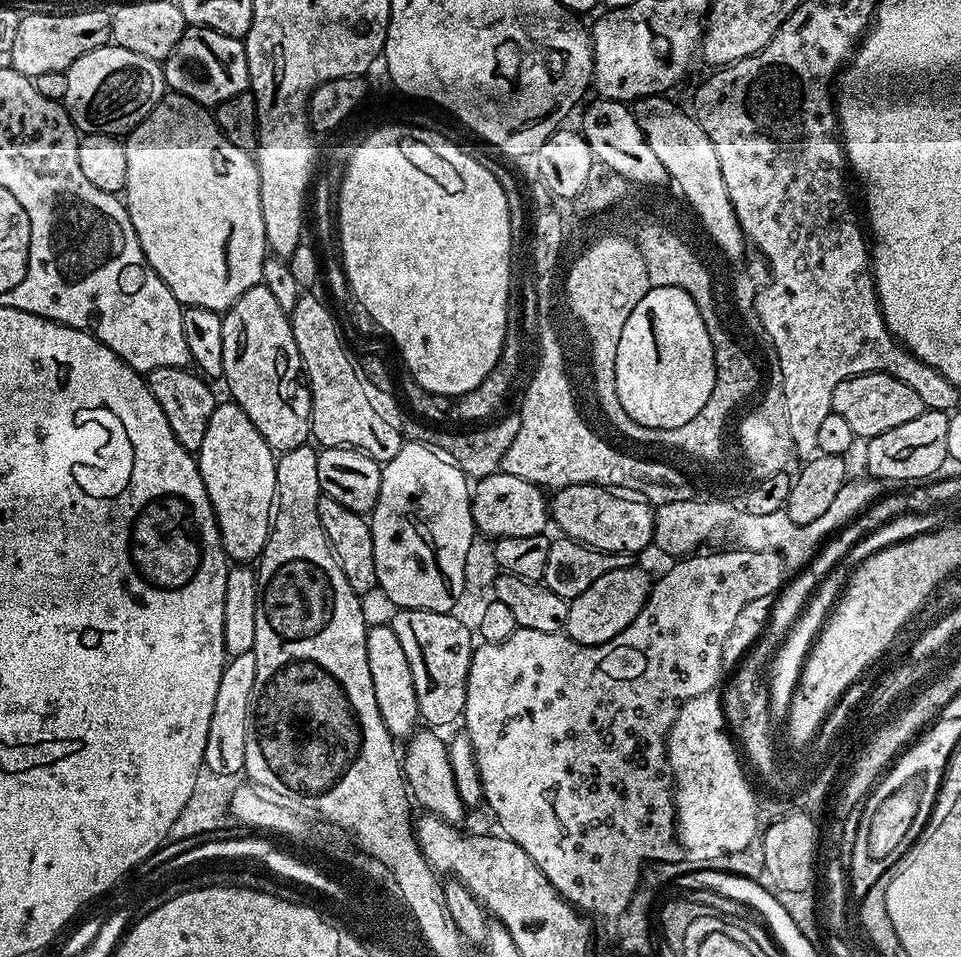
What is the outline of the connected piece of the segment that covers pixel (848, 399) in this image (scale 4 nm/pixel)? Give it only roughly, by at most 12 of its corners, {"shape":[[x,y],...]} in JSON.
{"shape":[[875,372],[846,378],[832,411],[871,438],[925,410],[906,382]]}

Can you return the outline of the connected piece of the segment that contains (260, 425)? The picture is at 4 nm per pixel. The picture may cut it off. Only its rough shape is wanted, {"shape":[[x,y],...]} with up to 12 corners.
{"shape":[[262,283],[223,313],[223,383],[272,451],[309,443],[312,391]]}

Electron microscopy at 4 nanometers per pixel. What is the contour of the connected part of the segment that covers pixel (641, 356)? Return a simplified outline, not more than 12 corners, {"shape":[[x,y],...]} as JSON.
{"shape":[[651,287],[618,343],[635,420],[678,426],[712,388],[694,298]]}

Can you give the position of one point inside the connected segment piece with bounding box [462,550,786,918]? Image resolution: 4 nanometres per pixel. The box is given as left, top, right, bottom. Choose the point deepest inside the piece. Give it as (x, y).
(566, 738)

